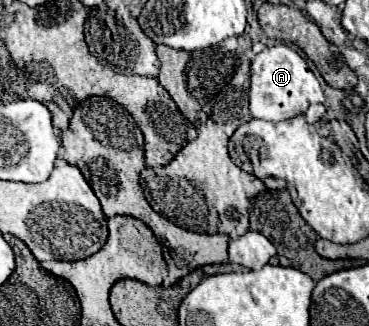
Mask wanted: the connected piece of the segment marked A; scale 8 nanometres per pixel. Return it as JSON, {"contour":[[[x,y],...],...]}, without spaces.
{"contour":[[[280,43],[264,49],[252,61],[252,85],[249,89],[249,110],[252,117],[266,121],[284,121],[302,115],[312,103],[322,103],[324,93],[310,71],[308,63],[288,45]]]}

